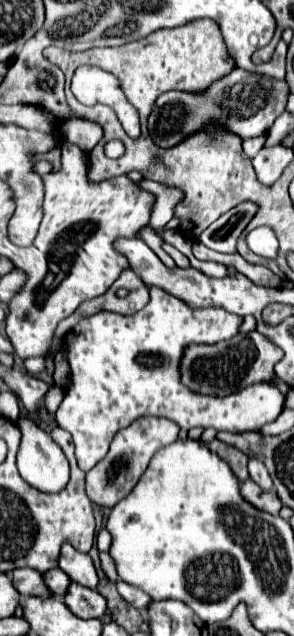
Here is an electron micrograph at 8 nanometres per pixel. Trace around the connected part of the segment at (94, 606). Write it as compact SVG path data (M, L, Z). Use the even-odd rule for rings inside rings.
M71 583L65 593L65 605L81 619L101 617L107 609L107 603L103 603L103 597L95 589L79 587L77 583Z

